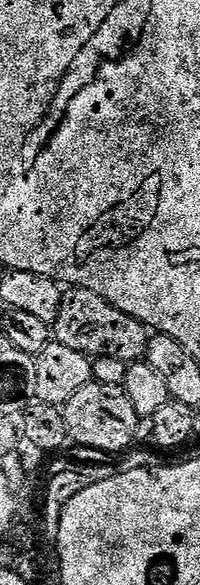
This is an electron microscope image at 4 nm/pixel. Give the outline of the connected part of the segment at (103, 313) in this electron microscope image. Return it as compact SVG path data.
M76 289L65 294L54 324L54 339L89 357L118 358L133 365L147 356L150 331L142 321L122 313L98 293Z

